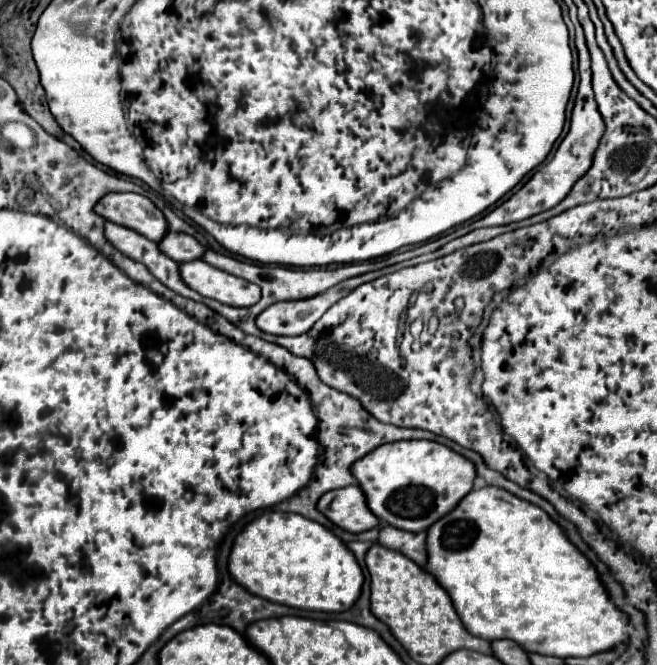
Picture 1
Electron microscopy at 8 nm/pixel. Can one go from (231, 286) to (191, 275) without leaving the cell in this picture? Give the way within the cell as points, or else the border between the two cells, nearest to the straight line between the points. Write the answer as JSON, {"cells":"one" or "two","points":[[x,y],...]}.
{"cells":"one","points":[[197,283]]}

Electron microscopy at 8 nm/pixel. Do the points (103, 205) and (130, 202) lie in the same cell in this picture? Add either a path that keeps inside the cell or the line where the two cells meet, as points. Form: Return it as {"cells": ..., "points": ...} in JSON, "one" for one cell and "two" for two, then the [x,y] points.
{"cells":"one","points":[[117,199]]}

